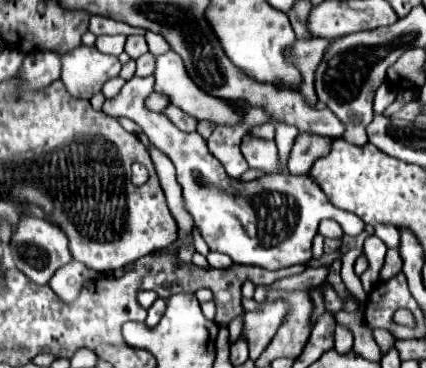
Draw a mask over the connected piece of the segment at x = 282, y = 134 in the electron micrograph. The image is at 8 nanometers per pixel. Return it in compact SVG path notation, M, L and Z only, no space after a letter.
M273 120L273 124L275 124L275 142L279 148L279 172L285 172L291 146L293 146L295 138L299 136L299 132L297 132L297 128L293 128L289 124L281 124L279 120Z

